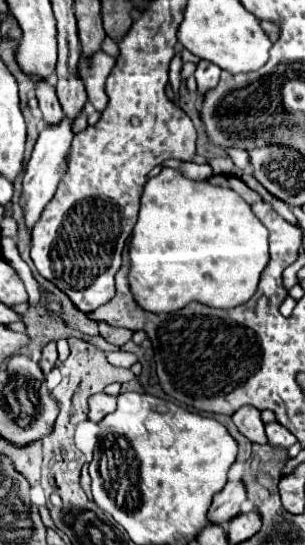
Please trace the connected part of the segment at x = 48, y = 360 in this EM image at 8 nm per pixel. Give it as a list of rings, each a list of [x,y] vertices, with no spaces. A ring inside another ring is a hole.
[[[51,341],[51,343],[47,343],[47,345],[43,347],[43,355],[41,355],[41,361],[39,361],[43,373],[49,373],[49,371],[55,367],[55,361],[57,361],[57,347],[55,347],[55,343]]]

